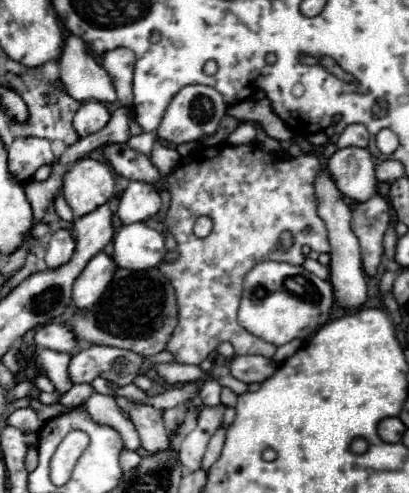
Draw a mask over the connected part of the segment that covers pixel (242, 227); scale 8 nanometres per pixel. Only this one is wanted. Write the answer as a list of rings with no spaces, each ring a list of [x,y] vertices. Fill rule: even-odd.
[[[221,144],[201,150],[199,154],[185,160],[167,176],[171,206],[165,212],[163,220],[149,218],[145,220],[145,224],[161,234],[171,232],[177,242],[175,246],[177,260],[173,262],[163,260],[159,264],[159,270],[169,278],[169,282],[175,288],[175,298],[179,306],[179,324],[165,348],[167,352],[173,354],[173,362],[201,364],[221,342],[231,342],[235,348],[235,356],[247,356],[247,354],[261,354],[265,358],[275,356],[277,346],[253,336],[237,322],[237,310],[241,304],[241,282],[257,262],[275,260],[275,262],[303,264],[305,262],[305,254],[301,252],[303,246],[309,246],[311,250],[317,252],[329,252],[327,228],[325,222],[317,216],[317,200],[313,194],[313,180],[319,170],[321,170],[321,158],[315,154],[301,154],[299,158],[277,162],[269,152],[261,150],[261,146],[257,144],[247,144],[247,146]],[[199,216],[209,216],[213,220],[213,230],[207,238],[197,238],[193,234],[193,224]],[[283,230],[289,230],[295,238],[295,244],[287,252],[277,250],[277,242]]]

